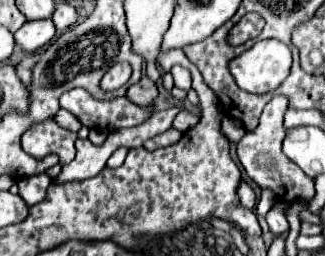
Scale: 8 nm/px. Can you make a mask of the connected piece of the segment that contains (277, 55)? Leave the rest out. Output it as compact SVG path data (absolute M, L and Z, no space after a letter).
M273 39L257 41L229 65L237 85L249 93L269 93L289 75L291 53Z

